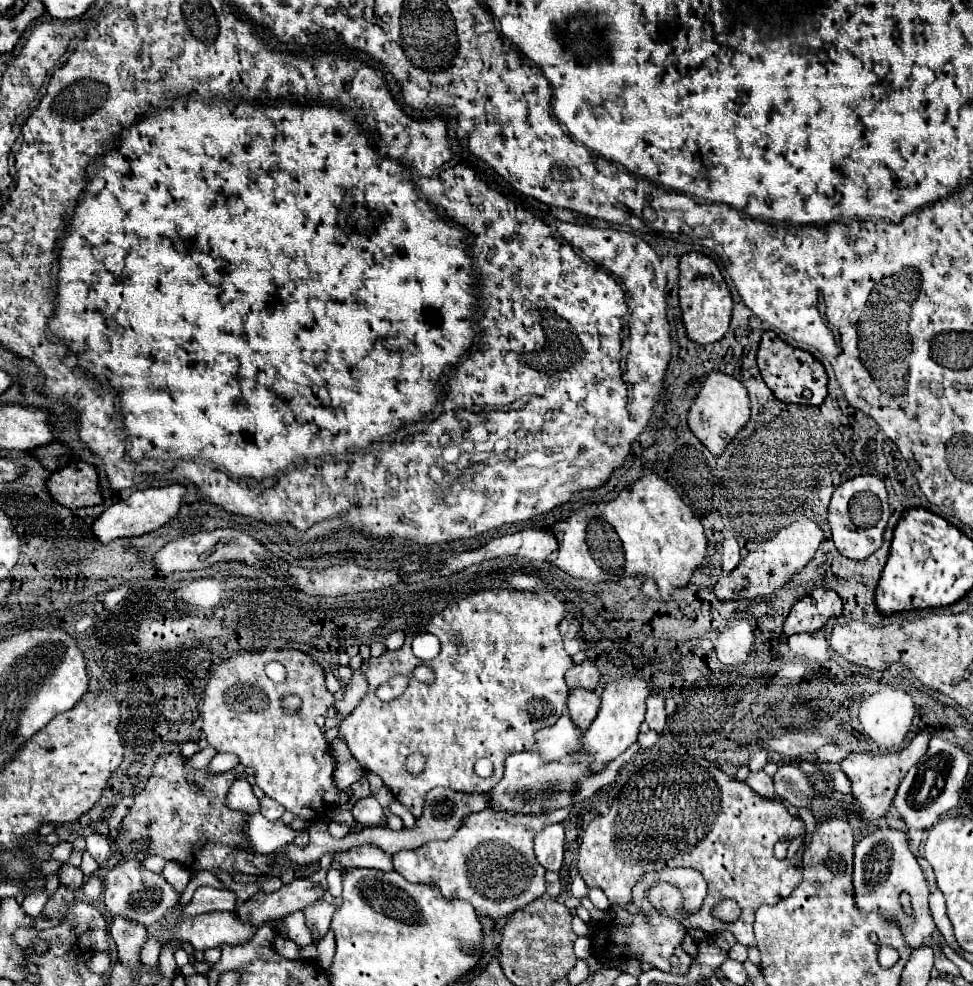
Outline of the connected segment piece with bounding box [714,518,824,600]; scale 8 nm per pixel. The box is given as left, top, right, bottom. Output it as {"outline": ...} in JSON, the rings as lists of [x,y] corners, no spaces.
{"outline":[[[798,518],[792,520],[790,526],[782,528],[774,538],[760,542],[732,572],[724,574],[714,588],[714,594],[720,600],[742,600],[742,598],[760,598],[770,596],[778,588],[784,586],[796,572],[800,572],[808,560],[818,550],[818,544],[822,542],[824,534],[820,526],[810,518]]]}

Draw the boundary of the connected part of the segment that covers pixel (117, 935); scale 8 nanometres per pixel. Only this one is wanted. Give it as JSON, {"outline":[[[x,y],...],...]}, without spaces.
{"outline":[[[114,916],[112,926],[110,926],[110,936],[116,944],[118,958],[126,966],[136,966],[140,964],[140,948],[146,942],[148,934],[146,928],[140,926],[138,922],[128,922],[128,918]]]}

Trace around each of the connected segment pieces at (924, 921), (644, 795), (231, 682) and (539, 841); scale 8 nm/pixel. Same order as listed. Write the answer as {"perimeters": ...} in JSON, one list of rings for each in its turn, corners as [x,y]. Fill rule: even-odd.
{"perimeters":[[[[880,826],[878,830],[864,836],[854,848],[854,896],[856,906],[862,912],[880,912],[886,918],[894,918],[898,926],[904,930],[904,938],[910,948],[918,948],[924,944],[924,938],[936,930],[930,910],[928,910],[928,894],[930,894],[924,874],[916,862],[916,856],[908,848],[908,836],[902,830],[892,830]],[[900,892],[908,892],[912,896],[914,914],[908,916],[900,906]]],[[[656,746],[640,750],[634,760],[634,770],[614,798],[608,814],[596,816],[582,838],[578,852],[578,872],[588,886],[604,890],[612,904],[630,904],[632,886],[646,872],[658,872],[662,868],[696,868],[708,882],[708,896],[696,914],[684,914],[679,904],[679,889],[666,882],[653,885],[647,897],[654,907],[666,916],[680,920],[686,928],[700,928],[704,932],[728,930],[744,946],[754,946],[754,912],[762,904],[778,904],[802,882],[802,850],[806,838],[806,824],[788,812],[788,808],[776,798],[762,798],[746,782],[740,782],[708,760],[700,756],[674,756],[662,754]],[[802,838],[798,852],[792,858],[778,860],[772,848],[778,840]],[[722,898],[734,898],[742,906],[742,916],[736,922],[722,922],[712,916],[712,906]]],[[[242,650],[208,670],[208,678],[198,700],[198,712],[204,722],[202,732],[206,734],[208,746],[218,752],[238,756],[242,766],[256,770],[254,780],[266,796],[278,800],[298,818],[316,822],[326,814],[326,806],[336,806],[342,794],[332,778],[336,760],[330,756],[330,746],[316,746],[316,742],[328,742],[326,730],[320,728],[316,720],[326,714],[330,704],[334,704],[334,694],[328,692],[324,684],[324,672],[306,652]],[[272,660],[286,668],[286,680],[274,682],[266,676],[264,668]],[[286,696],[298,696],[302,700],[296,714],[282,708],[282,700]]],[[[562,824],[544,826],[536,834],[534,840],[534,852],[538,862],[552,872],[558,872],[562,868],[562,854],[564,854],[564,828]]]]}

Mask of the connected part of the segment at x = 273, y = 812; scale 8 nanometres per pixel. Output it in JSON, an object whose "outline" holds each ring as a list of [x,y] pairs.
{"outline":[[[262,798],[262,800],[260,800],[260,814],[262,814],[266,820],[280,820],[282,814],[284,814],[284,808],[282,808],[278,802],[270,800],[270,798]]]}

